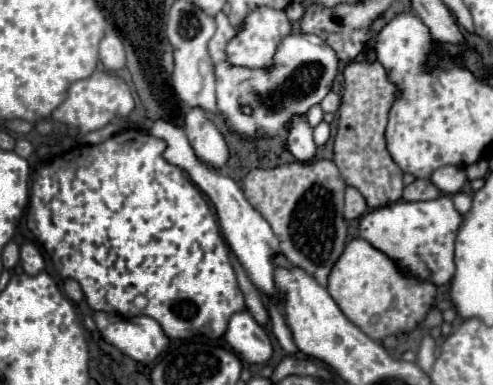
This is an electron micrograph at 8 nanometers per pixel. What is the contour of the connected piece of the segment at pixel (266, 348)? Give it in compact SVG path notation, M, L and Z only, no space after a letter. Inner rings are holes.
M238 311L230 317L226 329L228 345L248 363L266 363L272 355L270 337L266 335L264 327L260 327L248 311Z

